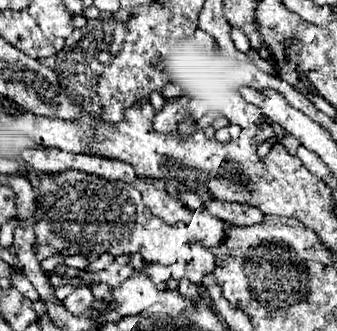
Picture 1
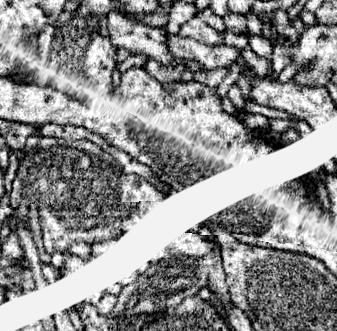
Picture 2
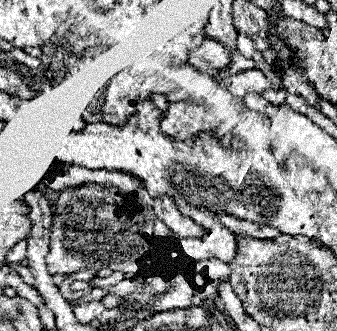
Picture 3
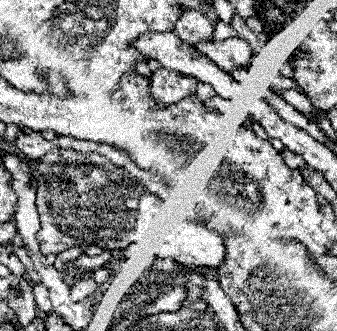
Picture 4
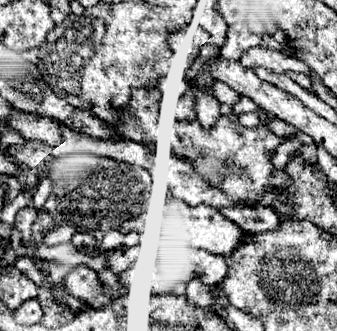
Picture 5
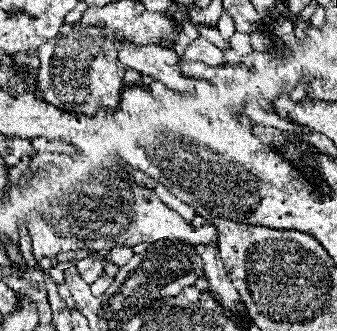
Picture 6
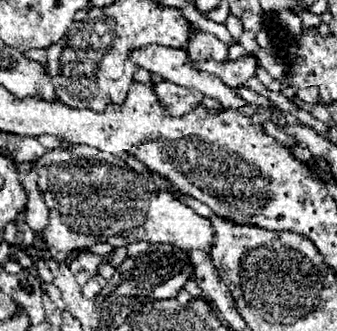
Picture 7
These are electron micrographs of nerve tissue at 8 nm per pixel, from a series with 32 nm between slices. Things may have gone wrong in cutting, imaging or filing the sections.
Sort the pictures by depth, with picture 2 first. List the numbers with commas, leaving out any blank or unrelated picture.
2, 6, 7, 4, 3, 1, 5

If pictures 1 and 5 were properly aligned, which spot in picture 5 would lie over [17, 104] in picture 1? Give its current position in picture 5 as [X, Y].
[1, 99]

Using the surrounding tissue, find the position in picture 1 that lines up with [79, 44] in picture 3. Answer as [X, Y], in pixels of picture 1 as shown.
[89, 53]

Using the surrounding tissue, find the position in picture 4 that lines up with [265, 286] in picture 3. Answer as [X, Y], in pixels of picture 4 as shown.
[261, 297]

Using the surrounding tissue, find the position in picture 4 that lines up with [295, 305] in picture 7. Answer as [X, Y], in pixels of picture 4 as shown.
[297, 317]

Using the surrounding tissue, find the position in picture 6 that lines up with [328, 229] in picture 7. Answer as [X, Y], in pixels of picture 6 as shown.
[335, 226]

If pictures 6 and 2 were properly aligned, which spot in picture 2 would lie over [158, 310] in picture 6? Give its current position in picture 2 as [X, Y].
[160, 324]

